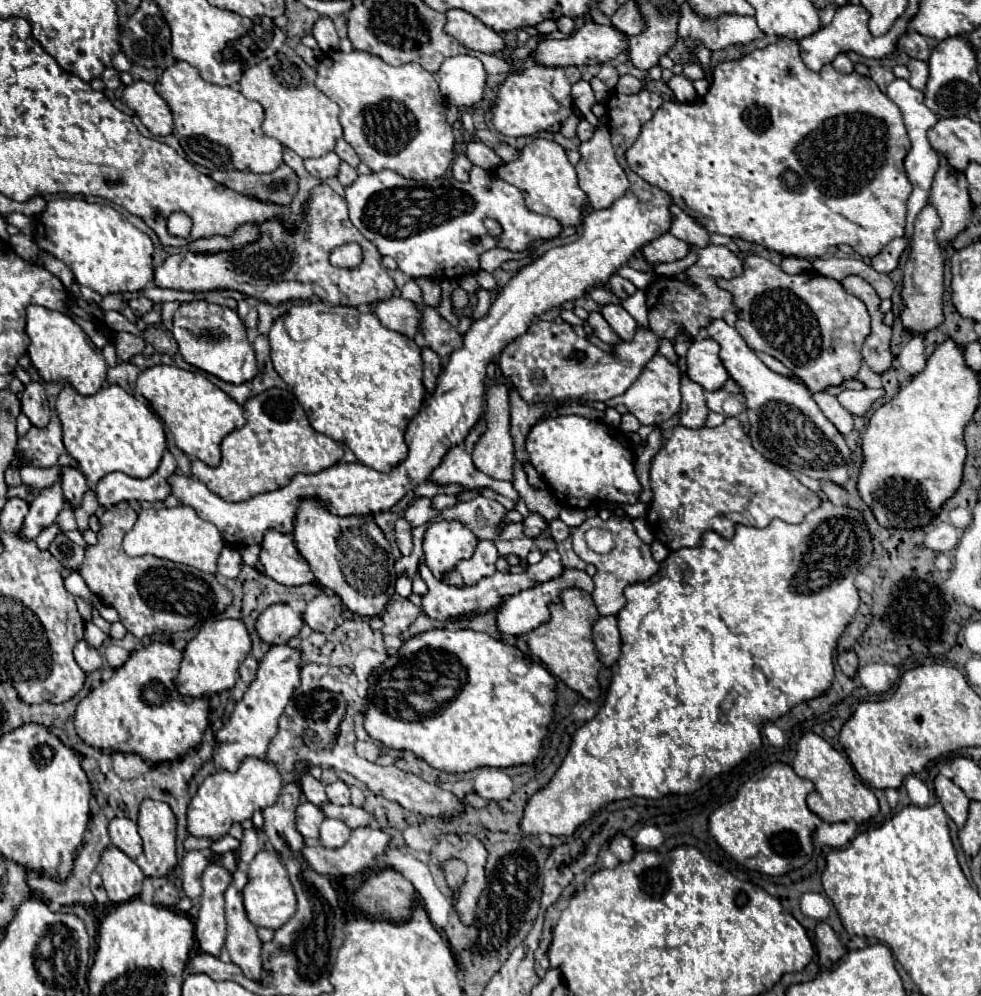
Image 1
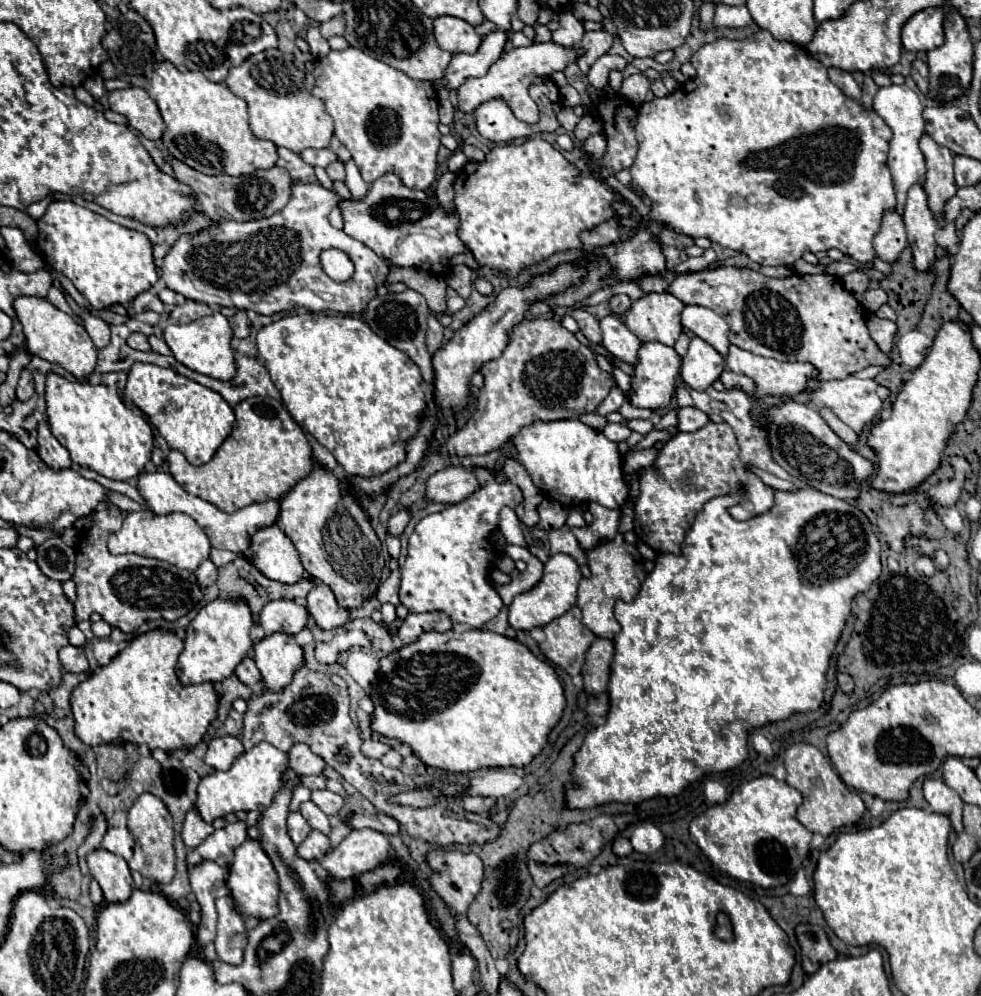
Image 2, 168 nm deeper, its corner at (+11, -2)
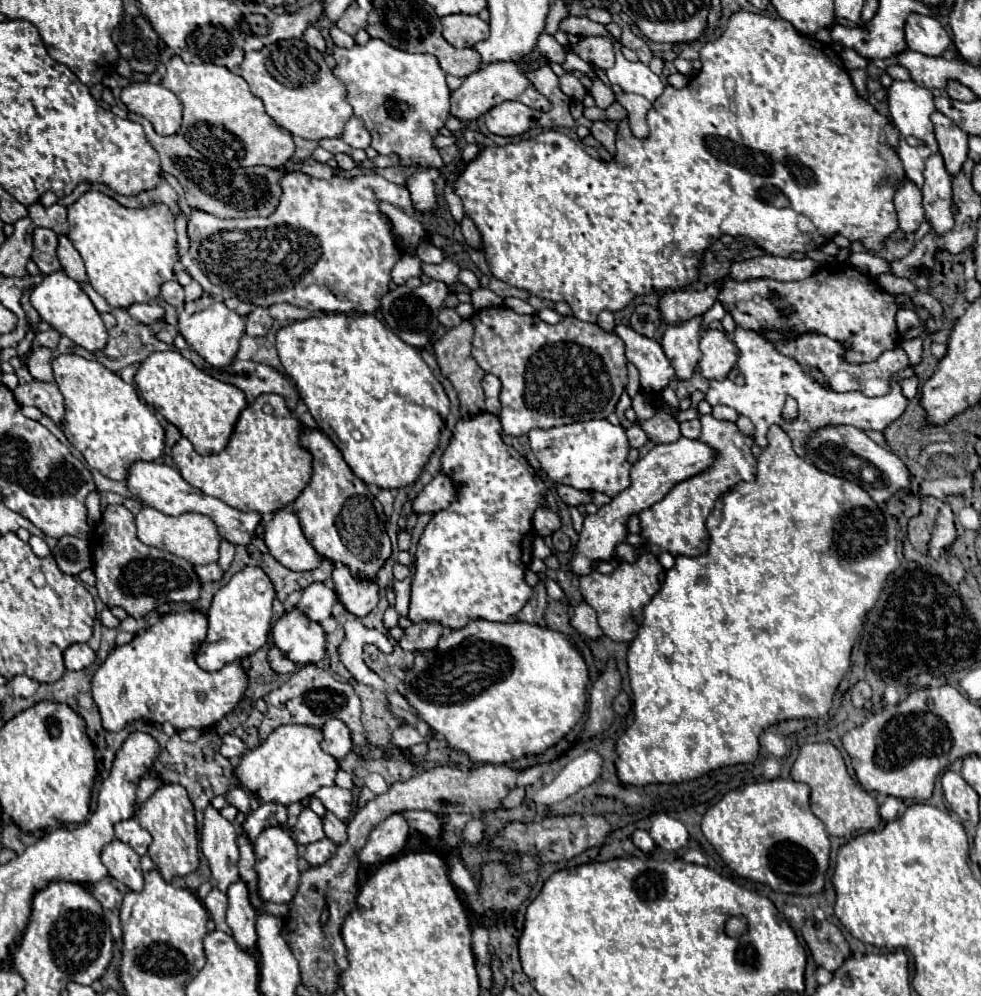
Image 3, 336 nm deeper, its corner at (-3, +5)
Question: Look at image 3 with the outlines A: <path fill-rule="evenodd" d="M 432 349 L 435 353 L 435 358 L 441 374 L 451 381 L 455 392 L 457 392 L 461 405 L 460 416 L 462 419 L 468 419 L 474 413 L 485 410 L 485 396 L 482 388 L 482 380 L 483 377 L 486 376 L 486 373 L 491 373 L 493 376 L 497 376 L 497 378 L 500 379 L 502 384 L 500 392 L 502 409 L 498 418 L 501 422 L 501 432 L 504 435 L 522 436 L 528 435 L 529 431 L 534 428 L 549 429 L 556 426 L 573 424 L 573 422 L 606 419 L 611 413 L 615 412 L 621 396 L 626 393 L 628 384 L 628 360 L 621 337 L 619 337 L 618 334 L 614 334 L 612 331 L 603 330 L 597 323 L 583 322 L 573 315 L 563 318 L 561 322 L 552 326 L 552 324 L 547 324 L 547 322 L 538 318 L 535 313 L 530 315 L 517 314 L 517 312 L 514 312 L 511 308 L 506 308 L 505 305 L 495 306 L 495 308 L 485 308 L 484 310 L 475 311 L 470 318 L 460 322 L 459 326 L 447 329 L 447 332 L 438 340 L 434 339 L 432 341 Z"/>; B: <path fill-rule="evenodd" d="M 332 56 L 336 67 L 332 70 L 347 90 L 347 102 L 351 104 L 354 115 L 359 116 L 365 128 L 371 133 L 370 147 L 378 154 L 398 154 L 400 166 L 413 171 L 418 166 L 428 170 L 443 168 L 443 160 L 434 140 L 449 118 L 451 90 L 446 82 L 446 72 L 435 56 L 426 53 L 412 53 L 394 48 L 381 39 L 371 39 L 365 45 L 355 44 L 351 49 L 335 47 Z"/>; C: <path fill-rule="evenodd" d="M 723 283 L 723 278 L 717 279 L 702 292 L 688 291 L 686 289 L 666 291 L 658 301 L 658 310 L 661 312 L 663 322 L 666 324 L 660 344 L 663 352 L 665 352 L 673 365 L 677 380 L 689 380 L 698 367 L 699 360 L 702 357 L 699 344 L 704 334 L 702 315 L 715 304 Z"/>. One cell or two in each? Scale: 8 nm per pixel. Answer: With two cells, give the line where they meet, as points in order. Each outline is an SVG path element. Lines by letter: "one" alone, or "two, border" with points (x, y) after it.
A: two, border (468, 319), (473, 331), (471, 354), (485, 373)
B: one
C: two, border (701, 315), (694, 315), (677, 323), (668, 323), (666, 325)

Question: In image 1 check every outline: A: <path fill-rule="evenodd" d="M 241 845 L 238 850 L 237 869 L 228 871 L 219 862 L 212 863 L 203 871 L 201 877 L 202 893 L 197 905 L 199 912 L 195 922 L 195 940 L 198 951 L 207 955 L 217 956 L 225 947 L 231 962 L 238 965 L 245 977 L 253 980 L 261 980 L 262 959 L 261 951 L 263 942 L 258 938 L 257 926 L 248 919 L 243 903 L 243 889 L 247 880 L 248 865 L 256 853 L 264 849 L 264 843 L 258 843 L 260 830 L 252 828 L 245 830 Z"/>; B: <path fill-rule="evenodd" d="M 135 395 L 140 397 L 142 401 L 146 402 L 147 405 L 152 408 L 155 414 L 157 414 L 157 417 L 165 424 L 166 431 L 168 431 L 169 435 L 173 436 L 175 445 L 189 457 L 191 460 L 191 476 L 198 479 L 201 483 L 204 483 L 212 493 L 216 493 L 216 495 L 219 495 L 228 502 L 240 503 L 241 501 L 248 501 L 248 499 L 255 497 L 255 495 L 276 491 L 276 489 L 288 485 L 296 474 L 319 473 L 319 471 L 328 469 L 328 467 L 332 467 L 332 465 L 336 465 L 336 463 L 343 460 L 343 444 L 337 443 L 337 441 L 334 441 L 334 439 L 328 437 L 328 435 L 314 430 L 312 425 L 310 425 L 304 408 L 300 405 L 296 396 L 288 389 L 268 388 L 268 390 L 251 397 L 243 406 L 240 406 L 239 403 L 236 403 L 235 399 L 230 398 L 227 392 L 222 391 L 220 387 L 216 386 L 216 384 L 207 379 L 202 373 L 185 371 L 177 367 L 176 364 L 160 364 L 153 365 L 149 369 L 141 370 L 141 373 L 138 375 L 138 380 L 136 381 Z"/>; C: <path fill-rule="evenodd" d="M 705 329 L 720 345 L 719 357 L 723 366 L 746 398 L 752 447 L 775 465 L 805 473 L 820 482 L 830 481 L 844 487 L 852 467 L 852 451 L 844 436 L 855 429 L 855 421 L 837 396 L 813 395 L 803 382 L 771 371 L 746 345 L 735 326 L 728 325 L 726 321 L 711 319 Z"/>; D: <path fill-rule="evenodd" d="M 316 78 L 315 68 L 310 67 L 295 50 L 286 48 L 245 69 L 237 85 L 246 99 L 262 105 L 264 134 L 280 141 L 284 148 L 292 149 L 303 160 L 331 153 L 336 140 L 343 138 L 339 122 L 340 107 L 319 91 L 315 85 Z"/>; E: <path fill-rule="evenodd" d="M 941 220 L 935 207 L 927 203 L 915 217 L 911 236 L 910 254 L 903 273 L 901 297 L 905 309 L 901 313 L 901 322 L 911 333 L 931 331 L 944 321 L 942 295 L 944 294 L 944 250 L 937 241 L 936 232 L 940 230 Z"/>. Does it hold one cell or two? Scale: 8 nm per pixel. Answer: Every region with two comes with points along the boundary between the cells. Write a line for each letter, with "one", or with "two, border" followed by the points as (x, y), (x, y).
A: two, border (233, 872), (232, 881), (223, 894), (226, 922), (224, 946)
B: two, border (243, 406), (245, 423), (221, 441), (218, 464), (210, 466), (197, 458), (191, 460)
C: two, border (814, 395), (812, 397), (817, 406), (843, 436)
D: one
E: one

